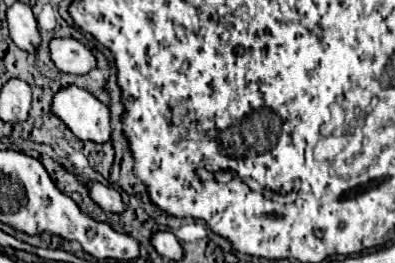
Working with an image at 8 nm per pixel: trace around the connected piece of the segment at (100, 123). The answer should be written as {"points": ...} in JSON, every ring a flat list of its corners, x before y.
{"points":[[75,85,57,89,53,95,51,113,59,117,81,141,105,143,111,139,109,109,85,89]]}

